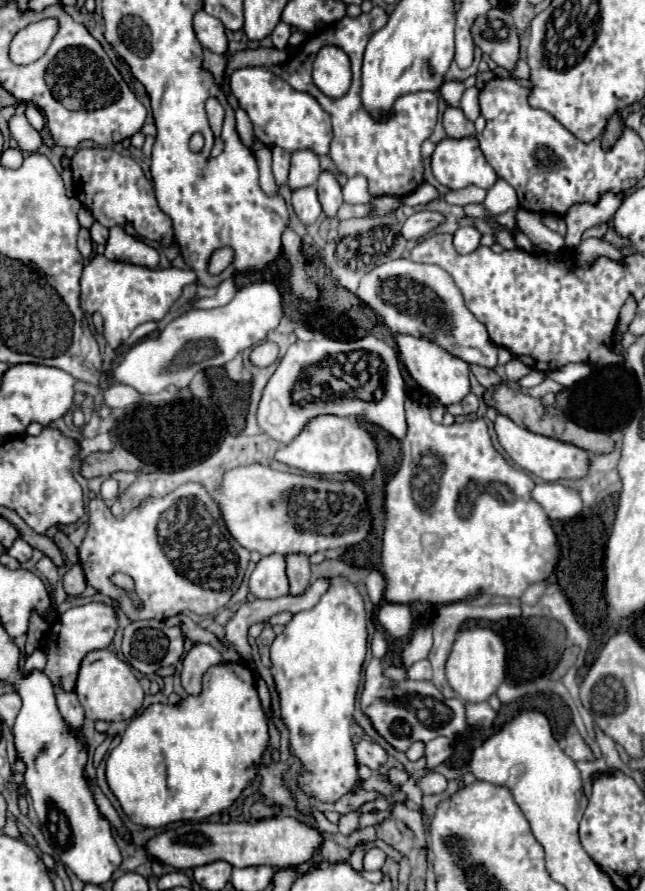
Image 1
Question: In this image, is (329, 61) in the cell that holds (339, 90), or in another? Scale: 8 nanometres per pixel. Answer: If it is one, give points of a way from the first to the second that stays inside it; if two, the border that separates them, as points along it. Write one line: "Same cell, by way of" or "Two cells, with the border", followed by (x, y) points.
Same cell, by way of (335, 82)

